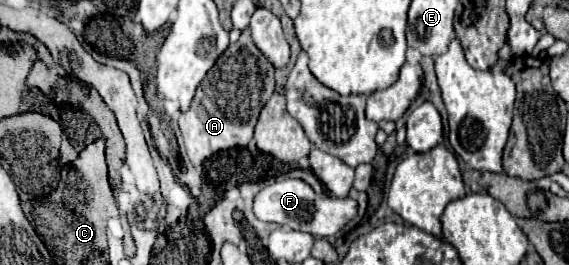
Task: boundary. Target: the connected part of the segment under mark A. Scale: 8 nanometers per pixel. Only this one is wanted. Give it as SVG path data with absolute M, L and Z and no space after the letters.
M244 29L240 39L230 43L228 49L216 59L214 67L196 89L190 109L178 119L190 161L198 165L222 149L246 147L252 141L258 113L274 93L274 87L272 63L254 45L250 29Z

